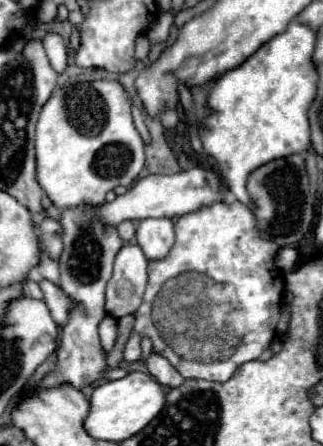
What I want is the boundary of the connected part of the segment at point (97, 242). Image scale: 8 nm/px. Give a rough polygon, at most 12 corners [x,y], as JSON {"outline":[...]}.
{"outline":[[98,206],[62,212],[60,286],[72,300],[40,388],[116,380],[98,334],[124,242]]}

